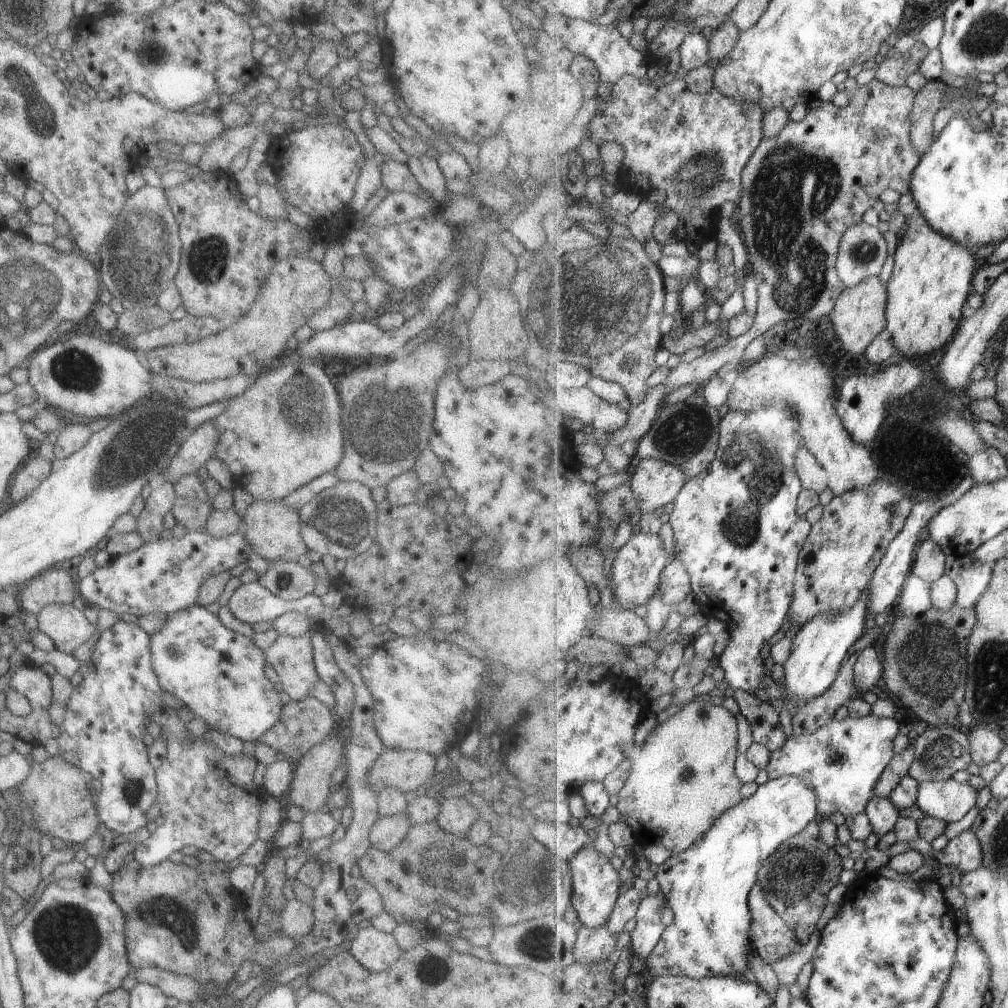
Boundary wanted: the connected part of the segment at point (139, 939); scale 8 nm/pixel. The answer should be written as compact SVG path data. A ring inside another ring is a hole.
M133 859L111 873L109 894L126 920L124 939L128 963L134 969L157 967L191 977L198 983L213 983L223 989L241 963L252 961L263 969L269 969L287 955L297 945L297 941L292 938L272 934L266 941L254 939L252 926L242 911L245 899L230 885L228 872L227 864L220 861L199 863L192 867L183 863L174 864L165 859L152 867L142 867Z

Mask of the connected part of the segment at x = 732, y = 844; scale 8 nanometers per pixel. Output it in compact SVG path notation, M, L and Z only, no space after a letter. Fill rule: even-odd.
M785 775L768 780L751 798L743 799L735 808L717 819L713 828L691 848L672 854L667 862L658 865L656 878L660 892L665 895L674 919L666 927L655 950L645 960L647 982L665 975L702 979L750 974L750 955L754 951L753 915L748 903L750 892L758 884L758 872L765 860L788 838L799 834L813 821L820 819L817 805L816 792L802 778Z

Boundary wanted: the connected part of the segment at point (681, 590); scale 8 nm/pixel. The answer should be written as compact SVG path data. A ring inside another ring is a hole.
M672 558L660 578L661 600L671 607L681 604L693 590L691 583L684 564Z

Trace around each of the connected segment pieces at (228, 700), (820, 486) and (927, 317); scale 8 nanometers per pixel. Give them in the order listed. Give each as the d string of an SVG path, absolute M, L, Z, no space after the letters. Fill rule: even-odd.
M193 603L170 613L159 630L150 634L148 649L150 663L161 690L181 700L183 706L187 706L193 716L202 720L208 729L224 732L243 742L253 742L277 722L282 705L279 693L263 673L265 659L262 650L248 637L223 627L216 614L208 612L204 607Z
M801 445L796 454L796 469L804 488L814 490L821 494L828 488L829 477L816 459L816 456L806 447Z
M916 211L915 216L906 220L903 229L897 234L897 247L894 267L888 285L887 326L899 354L905 359L931 356L939 348L951 341L961 320L963 306L973 292L973 276L977 270L975 254L966 246L959 244L937 232L924 215Z

